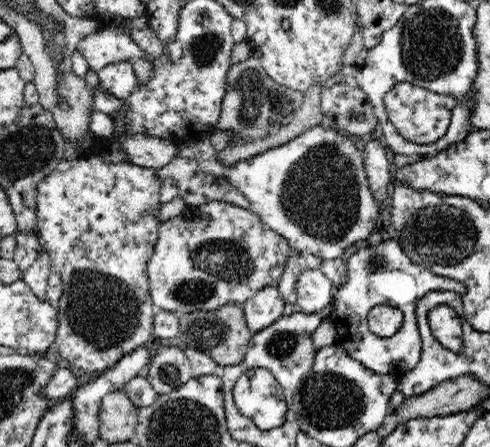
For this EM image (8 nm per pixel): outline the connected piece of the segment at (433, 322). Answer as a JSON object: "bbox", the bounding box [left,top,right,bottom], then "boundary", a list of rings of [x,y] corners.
{"bbox":[428,305,463,354],"boundary":[[[438,305],[428,311],[428,326],[432,336],[444,348],[461,354],[463,350],[463,329],[455,309],[448,305]]]}

